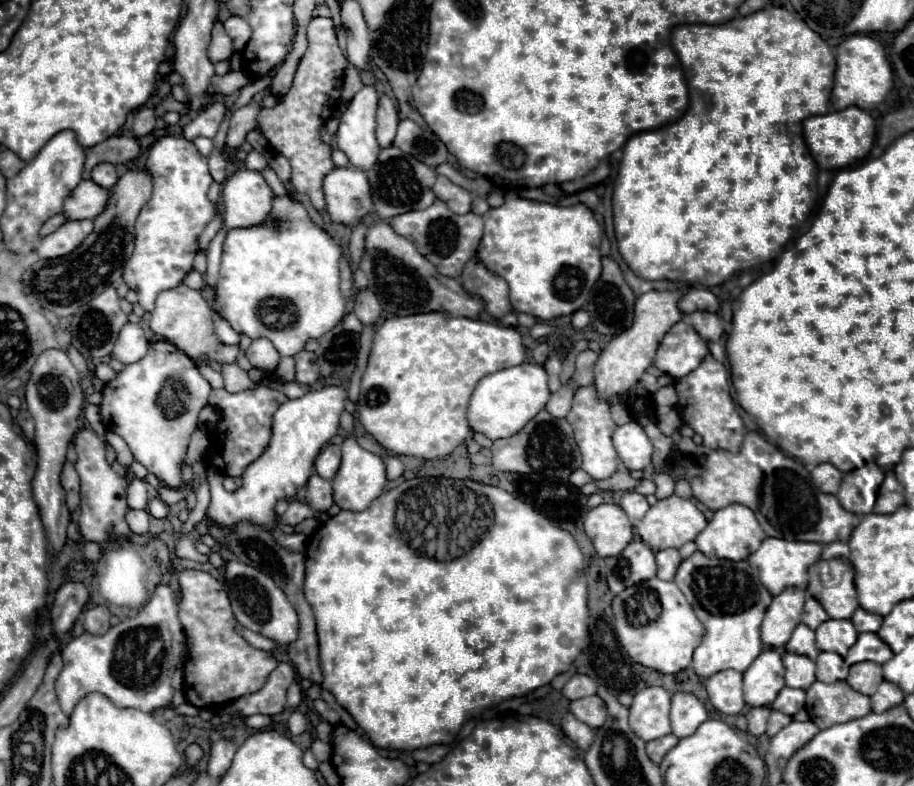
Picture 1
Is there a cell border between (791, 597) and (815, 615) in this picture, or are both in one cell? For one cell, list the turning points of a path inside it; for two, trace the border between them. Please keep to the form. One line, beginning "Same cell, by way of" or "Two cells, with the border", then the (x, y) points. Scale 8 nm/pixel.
Two cells, with the border (801, 623), (802, 614), (804, 611), (804, 604), (806, 601), (806, 596), (808, 594)

